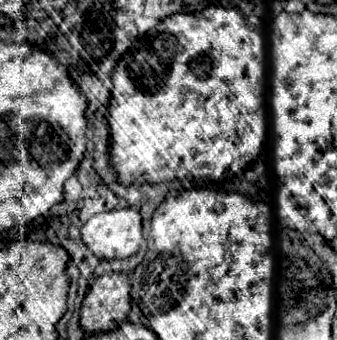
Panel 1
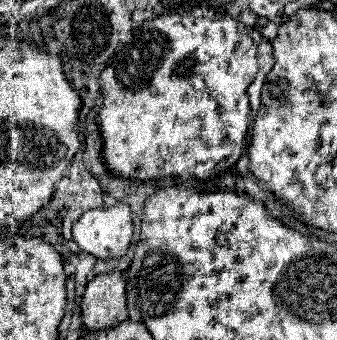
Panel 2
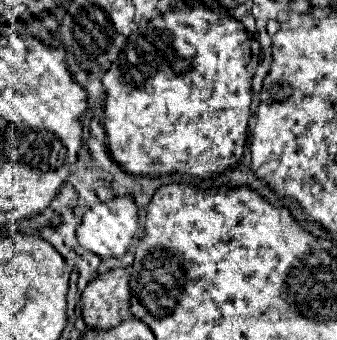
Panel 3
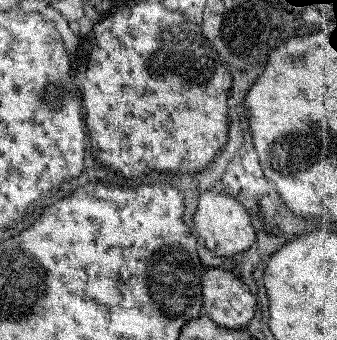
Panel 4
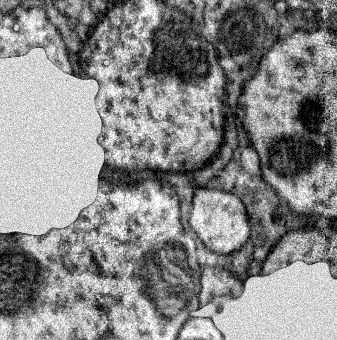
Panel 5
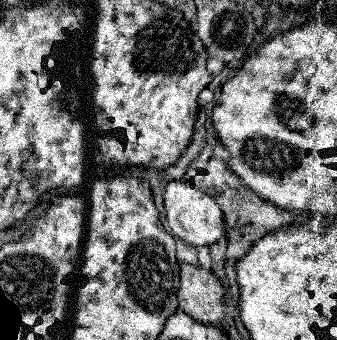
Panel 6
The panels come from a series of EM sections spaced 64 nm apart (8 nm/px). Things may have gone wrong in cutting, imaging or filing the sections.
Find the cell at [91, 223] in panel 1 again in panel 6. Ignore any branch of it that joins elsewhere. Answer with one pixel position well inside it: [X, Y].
[190, 214]

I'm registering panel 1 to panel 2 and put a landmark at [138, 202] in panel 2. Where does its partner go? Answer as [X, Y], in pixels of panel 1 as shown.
[153, 201]

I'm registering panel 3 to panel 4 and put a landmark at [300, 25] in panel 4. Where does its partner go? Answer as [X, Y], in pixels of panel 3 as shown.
[36, 25]

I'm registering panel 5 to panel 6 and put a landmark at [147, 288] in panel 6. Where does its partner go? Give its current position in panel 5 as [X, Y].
[160, 289]

